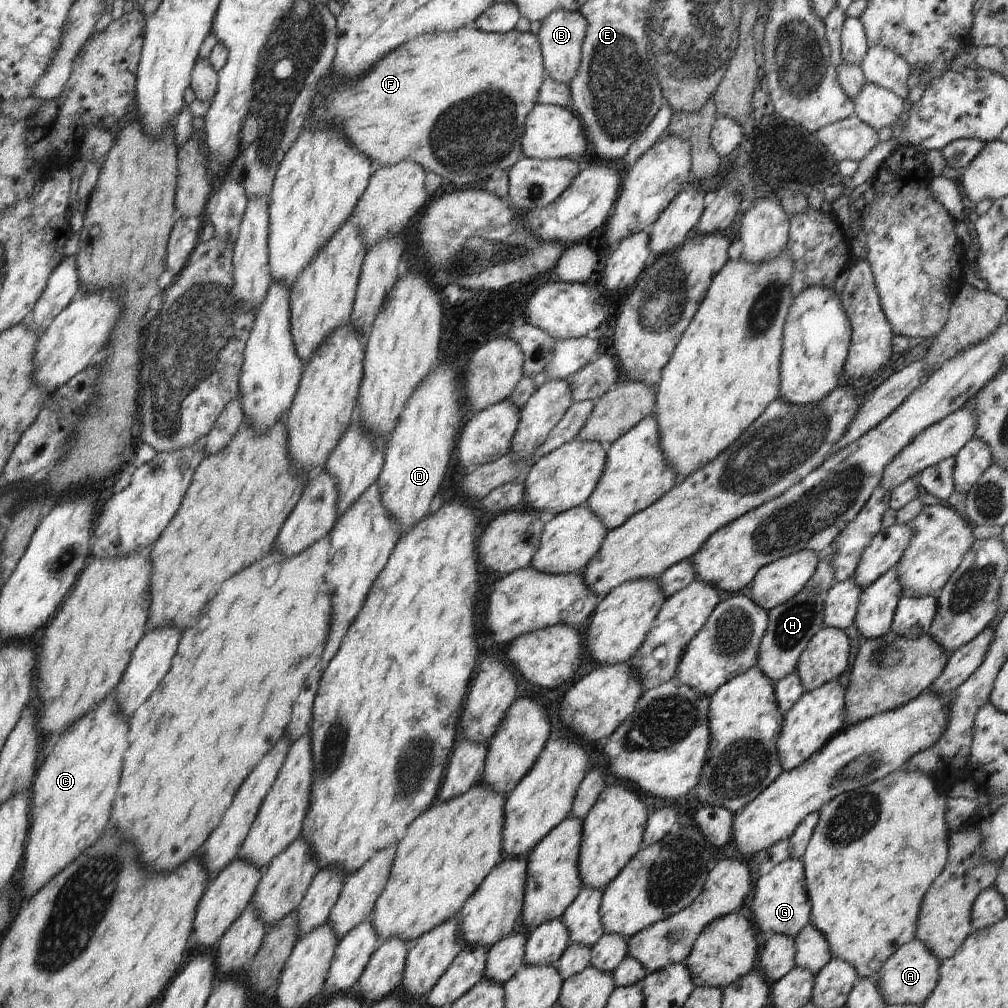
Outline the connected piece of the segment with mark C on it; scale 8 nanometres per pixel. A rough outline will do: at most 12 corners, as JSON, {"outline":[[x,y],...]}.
{"outline":[[110,694],[30,788],[24,901],[100,838],[129,747]]}

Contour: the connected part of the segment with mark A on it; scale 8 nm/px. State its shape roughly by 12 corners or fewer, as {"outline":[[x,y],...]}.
{"outline":[[918,940],[883,962],[874,982],[887,1005],[921,1006],[940,960]]}

